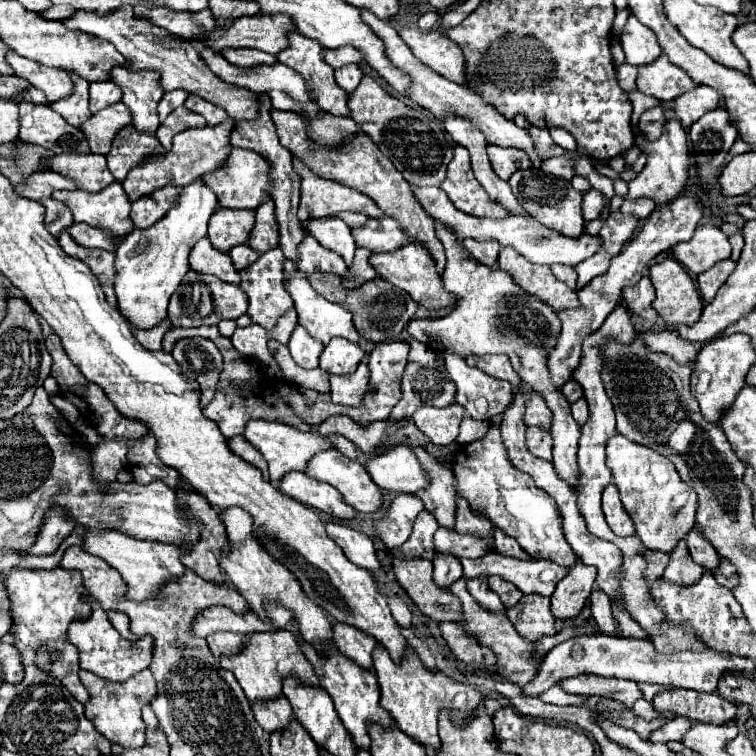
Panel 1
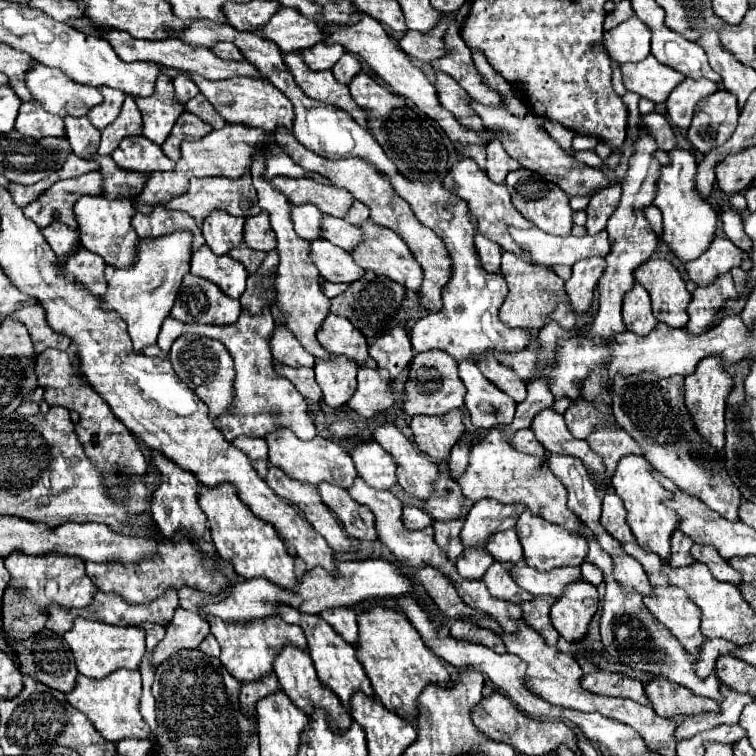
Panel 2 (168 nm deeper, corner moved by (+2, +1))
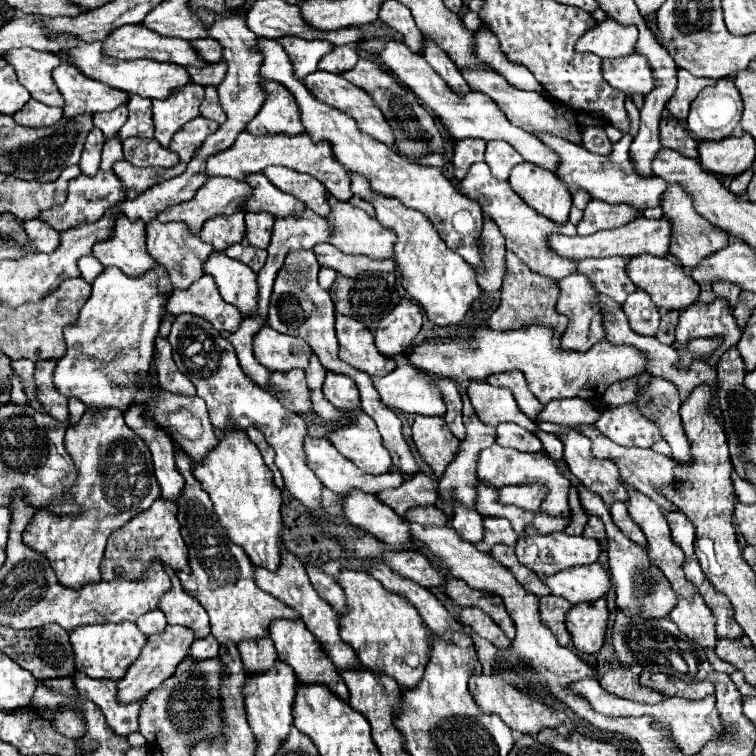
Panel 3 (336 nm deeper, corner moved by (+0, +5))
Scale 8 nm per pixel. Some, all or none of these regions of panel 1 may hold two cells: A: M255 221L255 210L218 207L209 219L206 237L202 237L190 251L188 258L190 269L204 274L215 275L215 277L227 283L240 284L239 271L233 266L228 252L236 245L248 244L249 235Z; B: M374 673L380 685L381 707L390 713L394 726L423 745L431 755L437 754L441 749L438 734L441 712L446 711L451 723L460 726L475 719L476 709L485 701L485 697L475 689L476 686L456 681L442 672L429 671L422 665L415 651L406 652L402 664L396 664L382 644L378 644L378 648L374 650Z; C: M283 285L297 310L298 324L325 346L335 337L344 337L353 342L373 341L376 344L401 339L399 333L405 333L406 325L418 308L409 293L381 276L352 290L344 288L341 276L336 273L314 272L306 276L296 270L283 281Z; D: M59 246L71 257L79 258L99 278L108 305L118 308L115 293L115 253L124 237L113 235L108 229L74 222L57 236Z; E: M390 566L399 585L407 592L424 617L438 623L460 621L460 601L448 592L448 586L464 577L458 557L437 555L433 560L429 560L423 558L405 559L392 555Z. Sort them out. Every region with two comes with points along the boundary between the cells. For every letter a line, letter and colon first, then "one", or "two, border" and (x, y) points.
A: two, border (206, 235), (208, 240), (218, 250), (227, 253)
B: one
C: two, border (308, 276), (308, 281), (320, 294), (344, 306), (351, 313), (353, 326), (361, 340)
D: two, border (67, 229), (70, 236), (77, 243), (113, 252)
E: two, border (432, 560), (433, 581), (438, 586), (447, 589)

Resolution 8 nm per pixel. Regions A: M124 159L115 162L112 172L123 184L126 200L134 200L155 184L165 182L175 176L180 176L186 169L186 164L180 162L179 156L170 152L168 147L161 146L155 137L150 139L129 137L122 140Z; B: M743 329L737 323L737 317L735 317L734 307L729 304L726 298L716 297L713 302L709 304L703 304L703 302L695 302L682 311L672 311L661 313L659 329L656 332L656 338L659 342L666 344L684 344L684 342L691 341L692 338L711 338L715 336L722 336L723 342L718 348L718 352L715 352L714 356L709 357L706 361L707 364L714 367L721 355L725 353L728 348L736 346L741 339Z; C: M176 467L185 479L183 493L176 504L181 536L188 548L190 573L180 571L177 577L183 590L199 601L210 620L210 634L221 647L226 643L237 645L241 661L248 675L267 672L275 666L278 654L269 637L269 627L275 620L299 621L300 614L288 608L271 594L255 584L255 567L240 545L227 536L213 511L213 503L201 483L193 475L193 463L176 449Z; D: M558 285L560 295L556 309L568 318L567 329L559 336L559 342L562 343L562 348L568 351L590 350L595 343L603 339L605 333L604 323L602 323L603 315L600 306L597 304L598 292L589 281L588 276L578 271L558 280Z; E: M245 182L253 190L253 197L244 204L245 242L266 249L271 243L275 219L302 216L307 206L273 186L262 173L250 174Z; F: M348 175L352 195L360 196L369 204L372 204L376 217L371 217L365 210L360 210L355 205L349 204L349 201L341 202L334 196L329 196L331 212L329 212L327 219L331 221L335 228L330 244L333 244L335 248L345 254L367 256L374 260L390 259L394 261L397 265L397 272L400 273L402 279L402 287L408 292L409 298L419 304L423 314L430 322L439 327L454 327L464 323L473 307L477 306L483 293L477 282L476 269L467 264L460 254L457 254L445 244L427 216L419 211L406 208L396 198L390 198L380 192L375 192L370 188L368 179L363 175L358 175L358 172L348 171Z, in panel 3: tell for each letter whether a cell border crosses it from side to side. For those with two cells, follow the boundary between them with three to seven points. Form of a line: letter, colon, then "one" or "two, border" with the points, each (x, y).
A: two, border (123, 159), (138, 166), (169, 167), (180, 162)
B: two, border (680, 311), (674, 330), (677, 341)
C: two, border (268, 637), (243, 639), (237, 645)
D: one
E: two, border (245, 212), (264, 211), (276, 218)
F: two, border (376, 217), (382, 225), (389, 227), (396, 234), (394, 243), (395, 261)

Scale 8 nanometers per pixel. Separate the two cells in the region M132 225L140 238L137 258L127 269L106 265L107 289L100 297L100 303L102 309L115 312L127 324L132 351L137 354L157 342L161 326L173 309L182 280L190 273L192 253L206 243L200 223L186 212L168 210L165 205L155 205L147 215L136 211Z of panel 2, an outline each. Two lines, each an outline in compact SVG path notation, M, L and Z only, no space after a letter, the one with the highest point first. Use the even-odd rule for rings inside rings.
M155 205L152 212L147 215L136 211L132 225L140 239L156 239L186 231L193 236L190 252L195 253L206 245L200 223L186 212L168 210L165 205Z
M175 232L156 239L140 239L138 254L130 268L119 269L106 265L106 292L100 297L101 308L113 311L127 324L132 351L143 353L146 346L158 340L165 319L170 316L184 276L190 273L193 236L189 232Z

